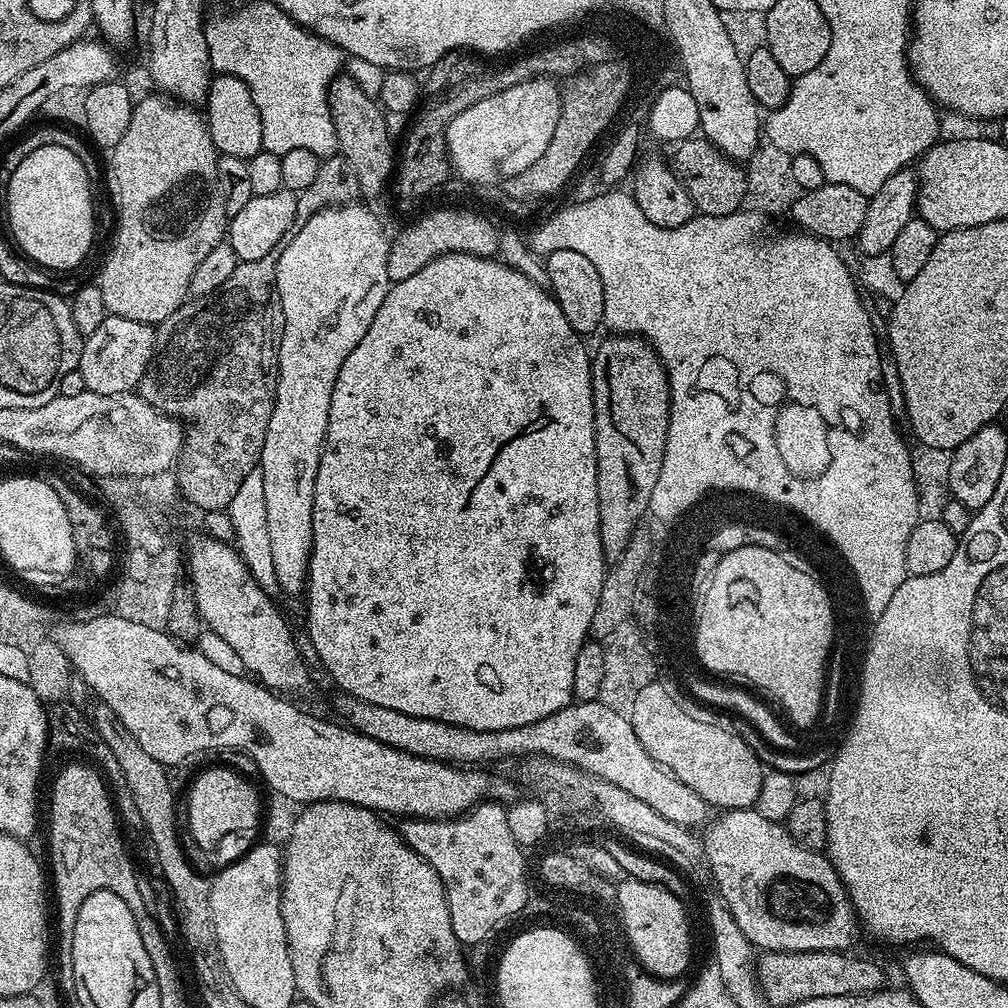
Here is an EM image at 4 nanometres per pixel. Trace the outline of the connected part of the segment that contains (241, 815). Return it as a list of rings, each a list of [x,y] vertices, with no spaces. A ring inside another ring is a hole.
[[[208,768],[188,792],[188,832],[200,848],[216,848],[235,832],[248,832],[262,820],[260,796],[248,780],[228,768]]]

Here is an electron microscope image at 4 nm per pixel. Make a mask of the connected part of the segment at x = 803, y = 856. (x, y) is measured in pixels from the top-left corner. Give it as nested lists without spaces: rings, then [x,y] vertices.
[[[729,808],[703,829],[702,843],[706,868],[712,871],[719,899],[730,910],[738,930],[757,949],[767,952],[836,951],[844,952],[856,940],[858,917],[848,897],[848,890],[840,881],[832,861],[823,851],[804,847],[781,822],[762,818],[756,808]]]

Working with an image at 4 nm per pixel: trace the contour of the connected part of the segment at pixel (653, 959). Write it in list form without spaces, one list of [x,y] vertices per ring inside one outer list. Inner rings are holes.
[[[627,878],[616,884],[617,902],[620,907],[619,919],[622,921],[631,955],[637,964],[647,973],[666,980],[674,980],[685,975],[688,963],[692,960],[692,928],[688,925],[688,912],[684,909],[685,901],[670,894],[650,882]]]

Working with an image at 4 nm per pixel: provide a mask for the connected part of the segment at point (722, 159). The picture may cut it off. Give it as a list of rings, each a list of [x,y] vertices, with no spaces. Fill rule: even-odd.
[[[697,134],[675,145],[676,160],[674,167],[688,197],[694,202],[697,213],[705,216],[728,216],[732,212],[741,211],[744,195],[747,190],[745,169],[737,161],[725,156],[719,148],[715,148],[703,135]]]

